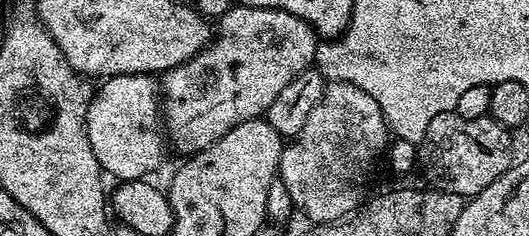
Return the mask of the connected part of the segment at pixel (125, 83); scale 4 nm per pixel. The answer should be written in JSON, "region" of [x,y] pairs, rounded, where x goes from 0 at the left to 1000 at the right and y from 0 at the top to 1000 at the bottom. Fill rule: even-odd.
{"region":[[[225,314],[195,335],[189,386],[172,403],[166,436],[166,572],[170,627],[185,661],[191,725],[208,733],[219,763],[272,763],[280,733],[310,669],[314,568],[306,547],[306,432],[299,411],[299,347],[285,314]]]}

